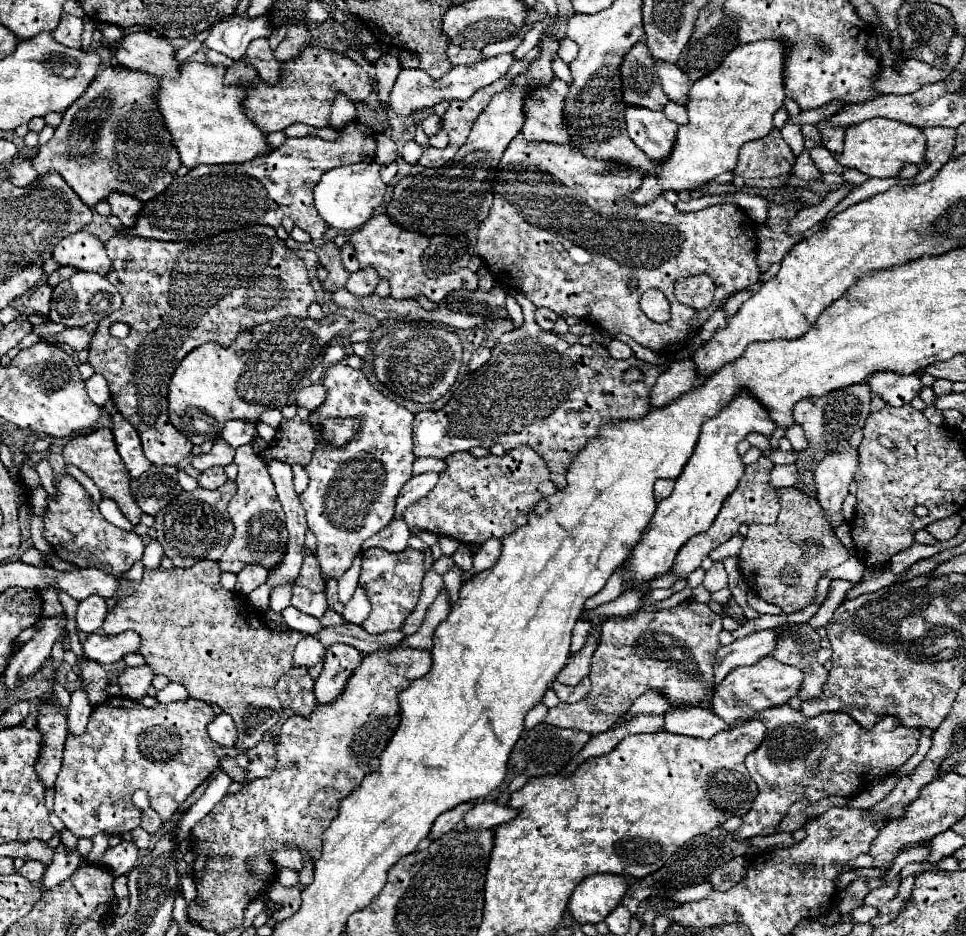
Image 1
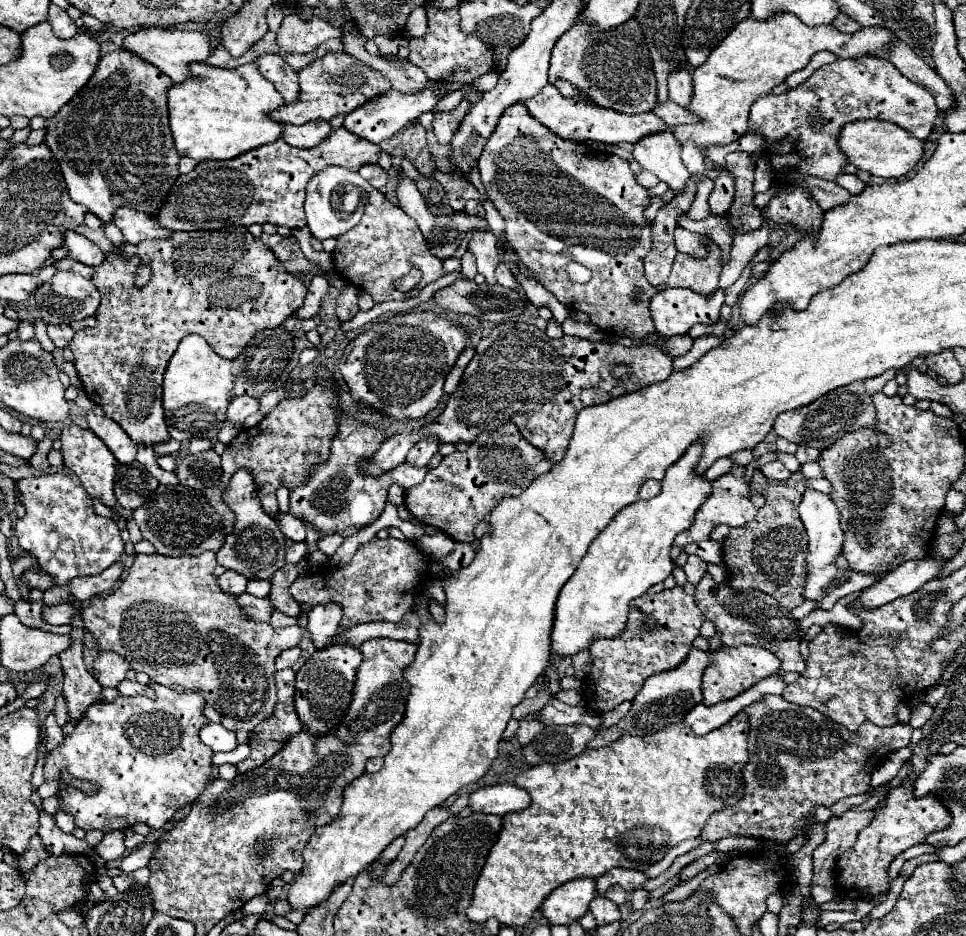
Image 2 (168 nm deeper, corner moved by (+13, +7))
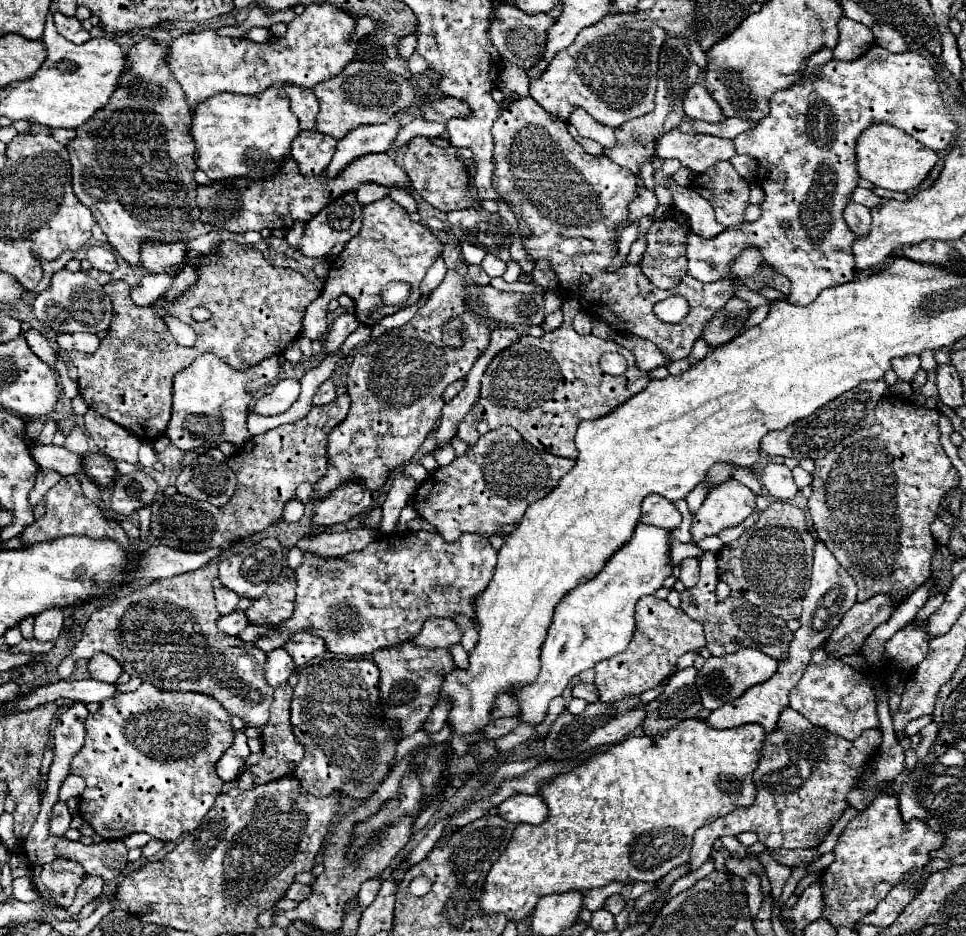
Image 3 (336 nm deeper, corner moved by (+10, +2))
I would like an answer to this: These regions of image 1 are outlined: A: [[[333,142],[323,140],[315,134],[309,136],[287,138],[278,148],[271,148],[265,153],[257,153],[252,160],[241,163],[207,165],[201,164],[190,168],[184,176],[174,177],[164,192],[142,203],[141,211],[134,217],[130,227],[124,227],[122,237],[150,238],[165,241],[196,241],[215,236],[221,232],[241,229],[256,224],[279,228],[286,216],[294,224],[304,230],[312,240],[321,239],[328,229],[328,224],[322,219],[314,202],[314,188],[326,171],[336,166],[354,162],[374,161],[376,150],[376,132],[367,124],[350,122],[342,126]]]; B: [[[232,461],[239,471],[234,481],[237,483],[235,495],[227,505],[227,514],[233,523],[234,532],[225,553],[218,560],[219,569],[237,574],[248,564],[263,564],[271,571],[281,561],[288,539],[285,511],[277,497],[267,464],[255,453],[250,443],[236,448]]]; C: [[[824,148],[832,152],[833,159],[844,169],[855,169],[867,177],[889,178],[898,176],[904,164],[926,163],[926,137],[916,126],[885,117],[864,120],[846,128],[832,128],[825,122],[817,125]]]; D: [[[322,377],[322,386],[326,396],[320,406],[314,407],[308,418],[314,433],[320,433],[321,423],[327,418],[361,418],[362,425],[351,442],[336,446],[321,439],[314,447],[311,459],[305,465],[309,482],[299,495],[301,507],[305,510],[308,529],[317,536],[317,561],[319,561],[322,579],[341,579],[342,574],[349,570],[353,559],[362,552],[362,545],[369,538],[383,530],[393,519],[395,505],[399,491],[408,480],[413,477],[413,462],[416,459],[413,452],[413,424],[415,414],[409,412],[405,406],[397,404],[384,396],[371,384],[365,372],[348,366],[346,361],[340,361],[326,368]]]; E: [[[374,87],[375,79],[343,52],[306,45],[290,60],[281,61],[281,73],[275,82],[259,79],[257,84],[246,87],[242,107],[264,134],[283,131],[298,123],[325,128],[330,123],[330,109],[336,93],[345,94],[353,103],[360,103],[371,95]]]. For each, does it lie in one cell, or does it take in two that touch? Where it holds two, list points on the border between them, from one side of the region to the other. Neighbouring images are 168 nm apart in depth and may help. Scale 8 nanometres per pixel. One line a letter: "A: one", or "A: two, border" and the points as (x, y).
A: one
B: one
C: two, border (846, 128), (843, 134), (841, 150), (832, 153)
D: one
E: one

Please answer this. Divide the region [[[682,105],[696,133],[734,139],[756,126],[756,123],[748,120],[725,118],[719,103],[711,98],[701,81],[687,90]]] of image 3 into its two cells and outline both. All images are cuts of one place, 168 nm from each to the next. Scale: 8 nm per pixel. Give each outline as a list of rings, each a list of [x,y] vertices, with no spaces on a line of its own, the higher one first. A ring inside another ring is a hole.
[[[701,81],[687,90],[682,105],[688,120],[711,123],[721,123],[722,120],[726,120],[719,103],[711,98]]]
[[[726,118],[721,123],[711,123],[702,120],[692,120],[692,126],[695,127],[696,133],[715,135],[717,137],[734,139],[747,130],[754,128],[756,123],[739,118]]]

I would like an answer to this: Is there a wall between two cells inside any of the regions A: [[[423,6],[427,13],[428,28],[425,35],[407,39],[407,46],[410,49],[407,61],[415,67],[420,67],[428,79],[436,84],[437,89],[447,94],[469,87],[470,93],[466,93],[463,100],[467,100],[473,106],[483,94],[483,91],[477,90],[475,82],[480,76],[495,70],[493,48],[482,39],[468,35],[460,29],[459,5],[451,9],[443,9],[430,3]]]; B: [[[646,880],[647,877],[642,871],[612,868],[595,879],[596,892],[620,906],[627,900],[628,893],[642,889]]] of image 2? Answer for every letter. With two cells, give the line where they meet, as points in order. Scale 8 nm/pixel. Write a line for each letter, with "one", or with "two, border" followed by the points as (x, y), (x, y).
A: one
B: two, border (628, 892), (618, 884), (615, 884), (610, 886), (603, 894)

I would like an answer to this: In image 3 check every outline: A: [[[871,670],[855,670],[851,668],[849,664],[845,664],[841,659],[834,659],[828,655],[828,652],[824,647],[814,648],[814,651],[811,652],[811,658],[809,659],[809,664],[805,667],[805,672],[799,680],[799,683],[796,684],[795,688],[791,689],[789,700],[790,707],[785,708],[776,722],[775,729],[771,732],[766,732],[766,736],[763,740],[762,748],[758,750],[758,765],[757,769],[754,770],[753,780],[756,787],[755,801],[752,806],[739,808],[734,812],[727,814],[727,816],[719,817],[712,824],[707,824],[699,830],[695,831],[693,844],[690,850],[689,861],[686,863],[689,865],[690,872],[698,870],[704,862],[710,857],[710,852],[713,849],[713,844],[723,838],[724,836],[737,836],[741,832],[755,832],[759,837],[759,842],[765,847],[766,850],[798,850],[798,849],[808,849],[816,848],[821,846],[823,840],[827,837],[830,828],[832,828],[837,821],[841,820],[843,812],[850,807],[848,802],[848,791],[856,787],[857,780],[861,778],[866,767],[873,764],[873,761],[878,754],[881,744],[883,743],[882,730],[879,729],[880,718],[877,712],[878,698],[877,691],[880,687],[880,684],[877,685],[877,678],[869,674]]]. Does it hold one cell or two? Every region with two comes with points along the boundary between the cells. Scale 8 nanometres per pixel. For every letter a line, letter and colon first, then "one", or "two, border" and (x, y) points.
A: two, border (789, 707), (815, 726), (844, 739), (854, 739), (864, 730), (878, 727)

